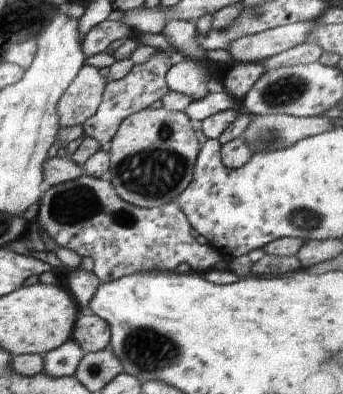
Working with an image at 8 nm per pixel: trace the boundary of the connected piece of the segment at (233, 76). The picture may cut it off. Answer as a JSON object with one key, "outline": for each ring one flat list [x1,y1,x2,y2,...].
{"outline":[[263,62,234,65,227,71,222,81,225,93,241,101,264,72]]}

